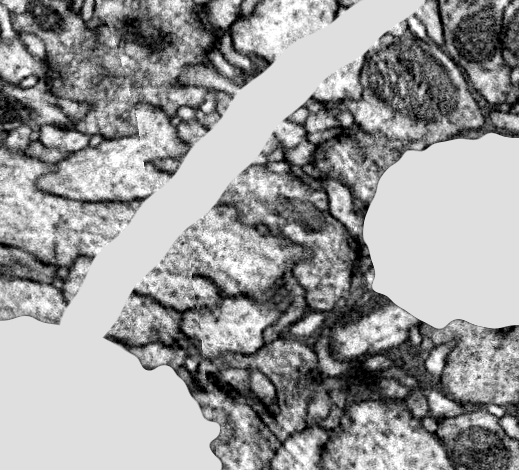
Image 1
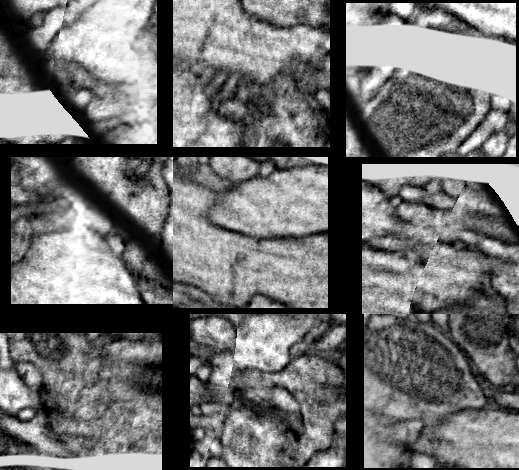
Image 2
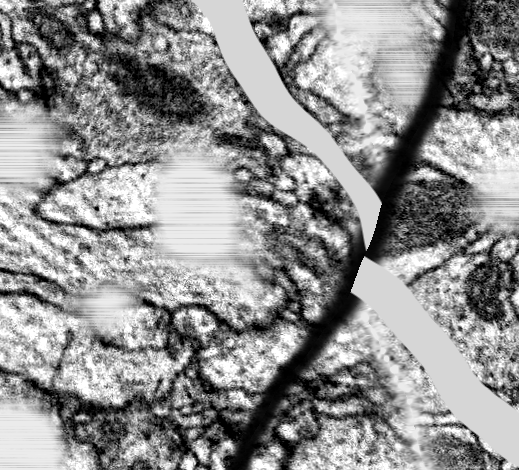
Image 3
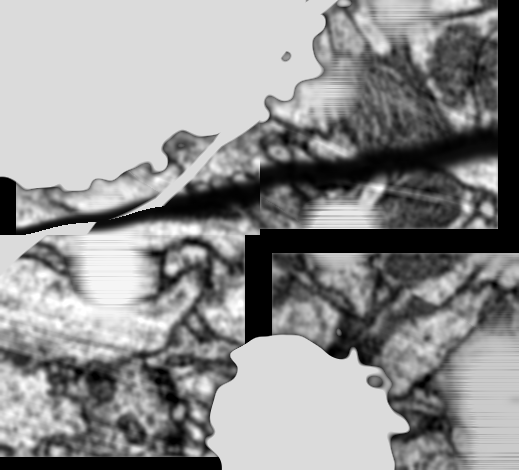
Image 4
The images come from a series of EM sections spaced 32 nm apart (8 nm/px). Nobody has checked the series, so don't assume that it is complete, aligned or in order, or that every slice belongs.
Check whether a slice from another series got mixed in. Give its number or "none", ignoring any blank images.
none

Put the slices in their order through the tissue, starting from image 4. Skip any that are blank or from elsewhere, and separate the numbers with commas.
4, 3, 2, 1

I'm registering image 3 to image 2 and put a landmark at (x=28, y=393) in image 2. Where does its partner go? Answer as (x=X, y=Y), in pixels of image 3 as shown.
(x=30, y=74)

